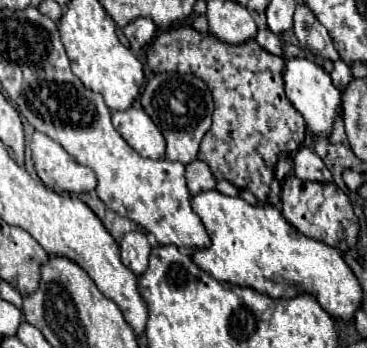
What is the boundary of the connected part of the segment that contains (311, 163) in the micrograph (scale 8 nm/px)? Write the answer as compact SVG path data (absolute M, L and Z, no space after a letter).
M304 145L294 153L294 173L304 181L326 183L332 179L332 173L326 169L324 161L310 147Z

